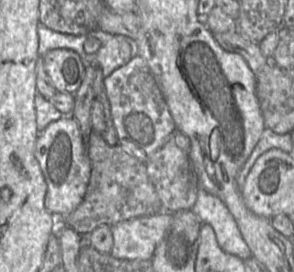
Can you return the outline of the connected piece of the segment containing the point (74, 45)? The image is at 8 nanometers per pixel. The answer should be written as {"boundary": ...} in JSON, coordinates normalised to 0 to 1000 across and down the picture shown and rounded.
{"boundary":[[[133,85],[126,118],[133,140],[129,195],[139,210],[150,210],[153,199],[177,180],[218,176],[265,195],[289,246],[303,243],[303,224],[313,228],[323,221],[323,206],[310,206],[306,195],[296,195],[286,173],[296,147],[299,158],[316,158],[303,151],[303,140],[313,140],[306,125],[316,121],[316,114],[293,129],[262,132],[173,110]]]}

